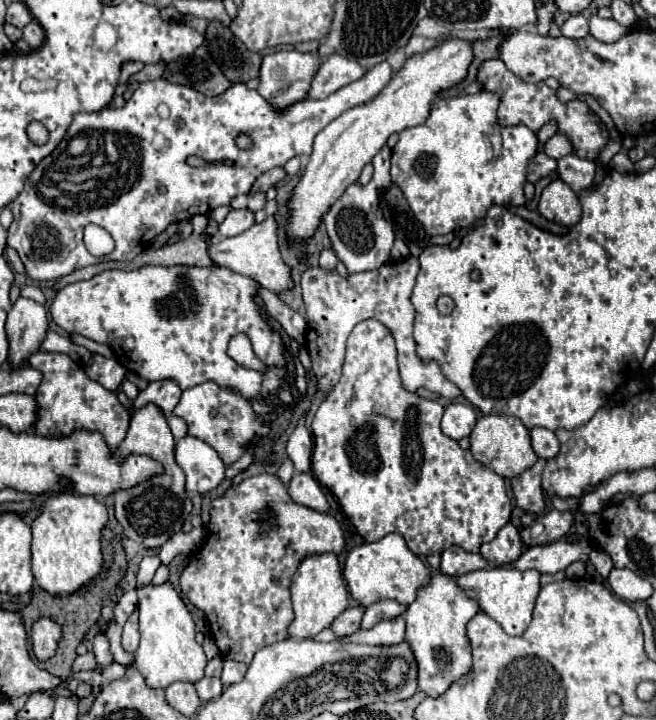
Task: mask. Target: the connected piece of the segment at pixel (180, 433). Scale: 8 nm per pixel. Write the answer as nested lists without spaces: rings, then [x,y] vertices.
[[[172,415],[172,417],[168,419],[168,425],[170,425],[172,435],[174,435],[174,439],[176,439],[176,441],[188,435],[188,425],[186,425],[186,421],[184,421],[184,419],[180,419],[180,417],[174,417],[174,415]]]

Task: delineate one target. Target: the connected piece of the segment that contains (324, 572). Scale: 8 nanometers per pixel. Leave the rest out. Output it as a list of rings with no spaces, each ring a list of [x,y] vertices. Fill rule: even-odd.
[[[334,553],[306,557],[292,577],[290,595],[292,595],[292,607],[294,607],[294,621],[288,627],[290,637],[306,639],[330,627],[332,621],[348,607],[348,591],[342,579],[338,557]]]

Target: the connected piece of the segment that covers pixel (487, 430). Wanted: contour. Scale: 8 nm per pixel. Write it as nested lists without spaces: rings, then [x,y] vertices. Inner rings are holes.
[[[482,415],[470,433],[470,451],[474,459],[482,461],[488,469],[502,477],[516,477],[536,463],[536,453],[530,445],[530,433],[518,417],[510,415]]]

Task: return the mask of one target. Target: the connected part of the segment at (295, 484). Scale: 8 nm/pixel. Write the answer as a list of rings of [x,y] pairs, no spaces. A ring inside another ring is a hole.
[[[294,473],[288,485],[288,493],[296,503],[304,507],[310,507],[320,513],[326,513],[329,510],[326,495],[312,473]]]

